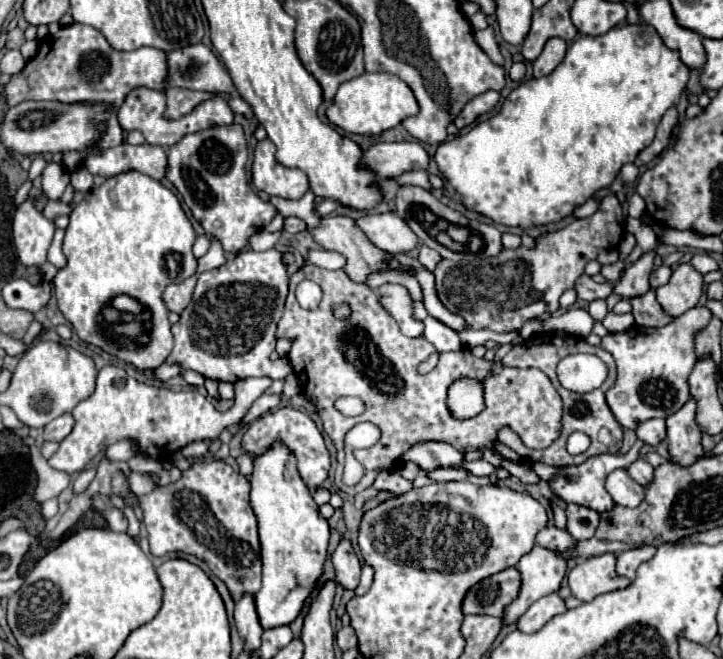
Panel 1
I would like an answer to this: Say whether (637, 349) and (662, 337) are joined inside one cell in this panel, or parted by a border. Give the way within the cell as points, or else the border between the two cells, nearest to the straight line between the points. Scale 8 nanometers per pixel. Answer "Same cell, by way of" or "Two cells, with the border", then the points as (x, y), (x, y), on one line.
Same cell, by way of (651, 345)

